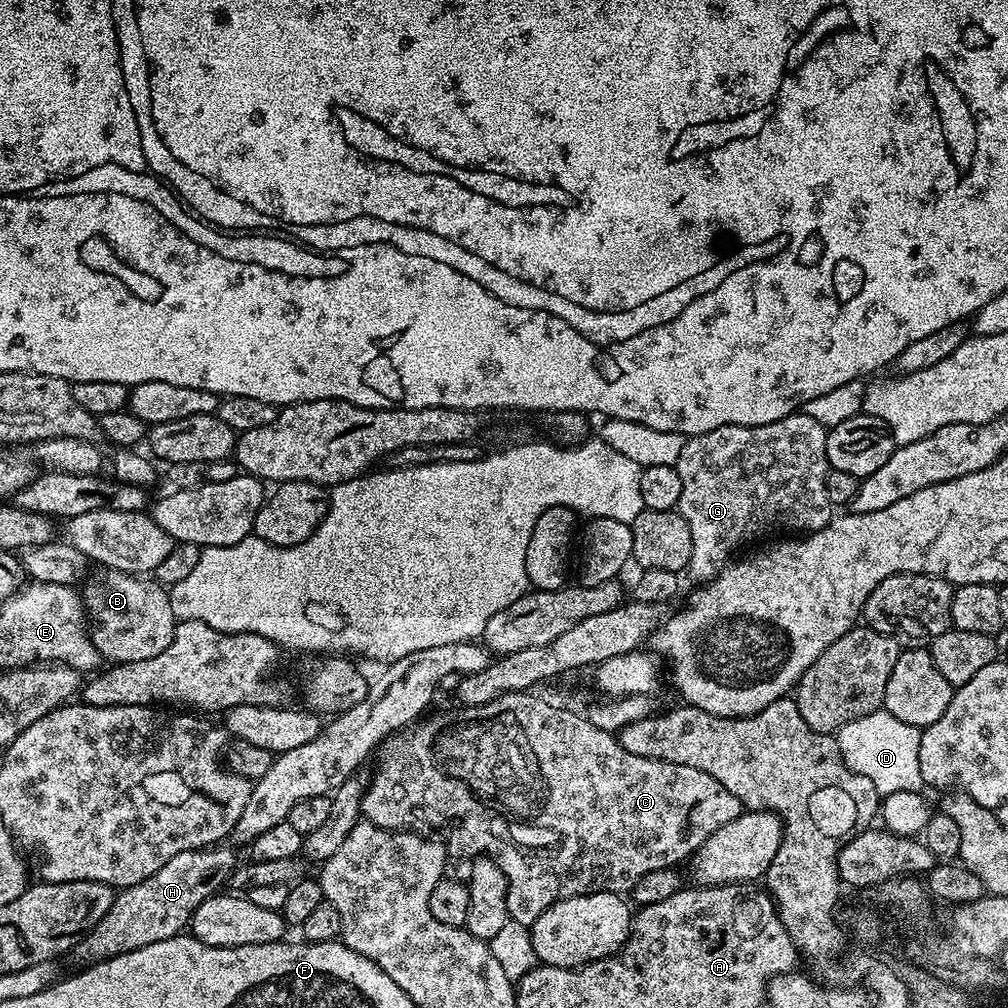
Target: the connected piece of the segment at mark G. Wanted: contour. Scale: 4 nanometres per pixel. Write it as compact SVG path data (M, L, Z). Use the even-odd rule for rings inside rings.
M803 410L778 422L758 426L727 424L706 434L687 437L675 468L678 478L682 478L678 511L682 518L686 518L686 526L690 526L690 538L694 538L687 571L692 572L694 579L700 580L696 582L711 580L737 555L735 552L743 544L758 539L768 524L772 528L789 528L792 534L817 532L828 525L834 515L834 506L826 494L826 478L830 471L826 458L827 437L828 428Z

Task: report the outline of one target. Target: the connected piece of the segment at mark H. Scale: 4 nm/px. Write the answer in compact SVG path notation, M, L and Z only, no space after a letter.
M209 846L199 850L191 848L174 854L162 870L154 870L150 878L129 888L119 889L112 897L110 910L90 931L85 932L75 945L74 956L84 962L99 962L109 956L126 954L154 942L162 942L171 936L179 936L189 927L193 910L207 896L217 895L223 884L229 883L238 857L228 846Z

